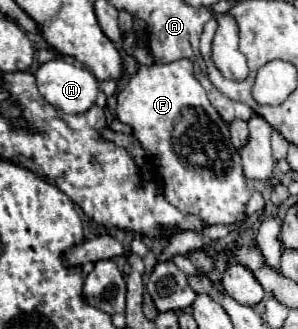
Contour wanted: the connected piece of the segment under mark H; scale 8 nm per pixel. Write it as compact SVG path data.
M61 59L39 65L35 77L45 101L63 113L85 113L99 93L99 83L91 71Z

